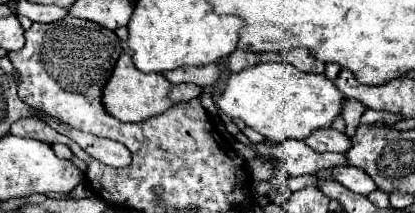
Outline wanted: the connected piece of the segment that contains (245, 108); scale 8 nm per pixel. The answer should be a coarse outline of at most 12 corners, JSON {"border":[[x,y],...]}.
{"border":[[287,62],[233,72],[217,106],[277,144],[331,126],[341,92]]}

